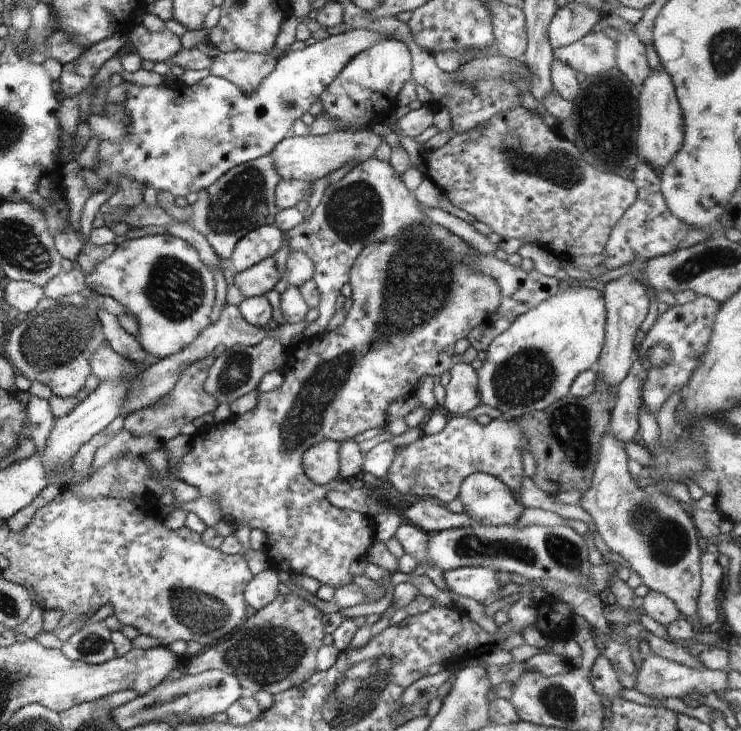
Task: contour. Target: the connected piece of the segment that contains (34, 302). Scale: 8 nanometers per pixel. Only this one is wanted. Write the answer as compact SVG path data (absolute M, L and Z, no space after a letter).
M6 280L2 303L6 307L16 308L21 316L25 316L38 306L44 296L43 287L36 286L28 281Z

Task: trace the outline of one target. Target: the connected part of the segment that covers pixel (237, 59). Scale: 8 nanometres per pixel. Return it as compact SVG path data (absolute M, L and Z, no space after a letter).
M240 49L211 58L212 75L225 78L246 93L255 91L277 63L276 56L249 53Z

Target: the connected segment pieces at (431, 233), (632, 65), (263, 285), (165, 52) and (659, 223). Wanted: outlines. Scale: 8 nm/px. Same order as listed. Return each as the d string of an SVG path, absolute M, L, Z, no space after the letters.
M425 218L424 223L417 224L407 231L399 232L391 239L366 245L354 260L351 268L349 282L353 290L351 296L353 304L345 315L344 323L337 326L335 330L327 330L324 334L294 342L288 350L284 368L281 370L283 383L271 391L260 392L258 390L257 406L254 407L254 410L249 410L237 418L232 417L227 421L214 423L209 427L198 430L192 436L190 450L180 458L180 462L176 466L171 466L170 476L192 485L201 492L202 497L217 500L217 503L221 506L221 520L226 523L229 522L234 531L238 524L242 522L248 523L252 529L259 528L262 530L264 536L267 536L266 551L274 565L282 566L292 574L312 576L320 584L328 584L328 586L334 588L339 588L352 582L352 575L348 571L350 564L354 560L364 559L367 550L375 540L373 518L371 515L363 515L358 511L338 510L338 508L332 506L326 496L328 491L350 492L352 490L350 484L348 481L340 480L340 478L331 480L325 485L317 485L312 482L303 472L304 451L326 439L341 443L348 439L354 439L358 434L362 434L369 428L378 428L380 426L385 429L387 408L392 402L414 394L419 378L422 378L422 376L440 376L453 367L451 356L455 353L454 344L456 344L456 341L460 338L467 338L475 326L483 323L492 313L497 312L497 308L501 303L501 290L498 281L491 276L474 273L471 270L471 265L467 264L469 254L472 251L474 250L459 236L434 222L430 222L428 218Z
M607 14L609 26L619 30L620 36L615 40L617 44L617 68L626 78L640 88L646 77L650 76L651 68L646 60L645 45L635 33L635 28L617 14Z
M269 256L248 270L236 274L234 285L245 297L260 296L272 290L281 277L274 256Z
M141 23L132 26L128 42L136 49L142 60L166 62L181 49L180 37L165 28L159 32L146 29Z
M644 160L635 166L630 178L637 186L637 197L634 204L626 210L609 234L603 250L605 253L603 264L606 272L631 263L635 258L648 260L673 253L676 249L688 248L694 243L698 244L710 238L710 233L678 220L670 212L661 191L658 172Z

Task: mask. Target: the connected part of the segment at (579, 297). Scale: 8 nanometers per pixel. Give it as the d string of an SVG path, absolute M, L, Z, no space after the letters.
M574 285L571 290L561 290L536 308L518 316L502 334L492 340L486 350L486 358L477 370L480 404L498 408L498 412L502 412L506 418L518 419L529 412L544 410L568 396L570 385L576 377L582 371L596 367L599 361L605 339L606 313L602 291Z

